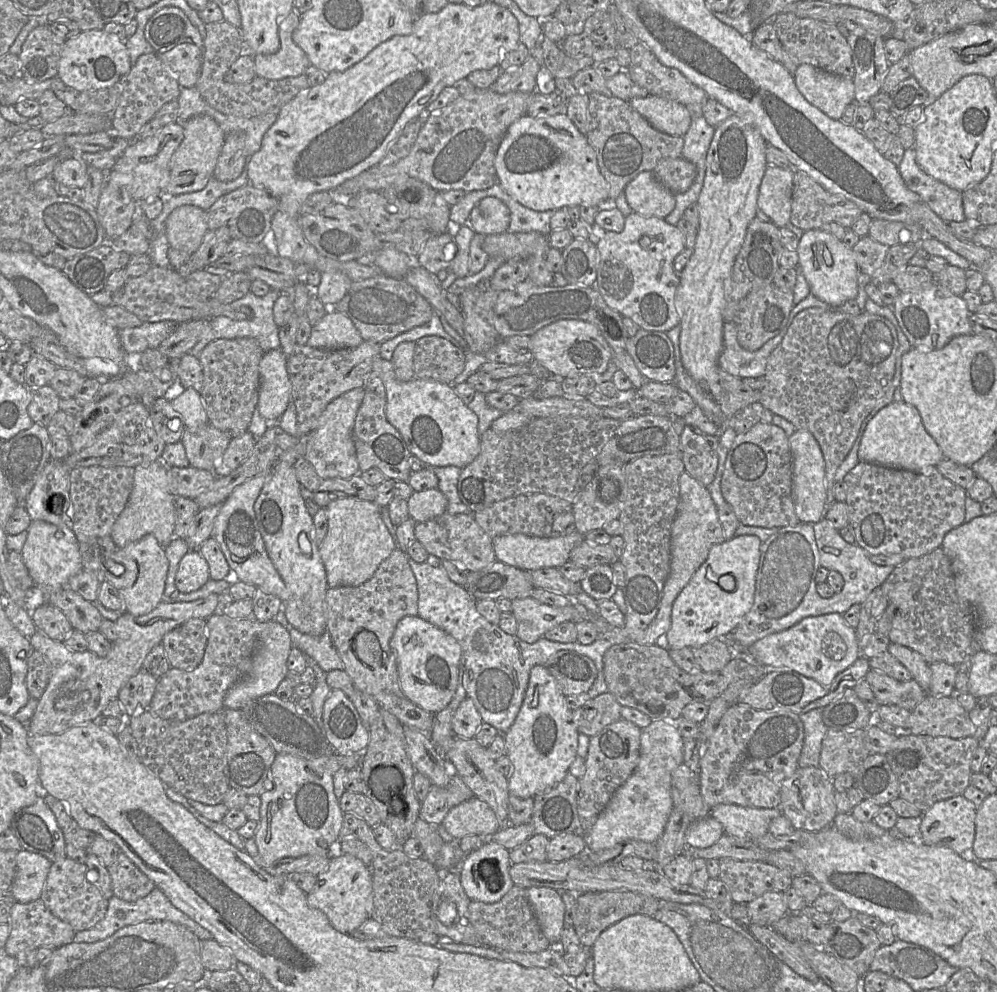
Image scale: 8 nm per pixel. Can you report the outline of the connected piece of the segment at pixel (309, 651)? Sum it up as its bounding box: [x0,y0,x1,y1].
[289,628,345,671]

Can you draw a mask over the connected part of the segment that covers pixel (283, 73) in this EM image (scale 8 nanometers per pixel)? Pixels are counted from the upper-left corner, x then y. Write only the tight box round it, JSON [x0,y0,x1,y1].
[253,7,310,80]

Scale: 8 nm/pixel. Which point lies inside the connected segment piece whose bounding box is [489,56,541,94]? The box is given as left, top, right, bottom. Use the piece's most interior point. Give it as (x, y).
(522, 79)

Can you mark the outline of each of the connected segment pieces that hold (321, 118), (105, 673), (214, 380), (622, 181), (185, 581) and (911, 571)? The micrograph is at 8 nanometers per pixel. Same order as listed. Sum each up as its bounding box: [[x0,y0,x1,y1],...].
[[246,1,520,281],[28,593,219,735],[198,337,264,437],[586,93,684,203],[175,550,209,592],[880,547,981,665]]

